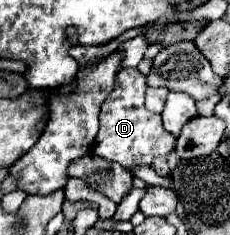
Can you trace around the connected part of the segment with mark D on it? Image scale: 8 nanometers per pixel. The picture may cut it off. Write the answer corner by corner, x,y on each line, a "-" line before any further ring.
123,68
115,78
113,94
107,96
99,114
101,128
95,138
97,144
93,152
105,160
119,162
127,170
131,170
135,164
151,164
157,156
167,156
175,146
175,138
165,132
161,116
145,108
145,90
145,76
137,68

